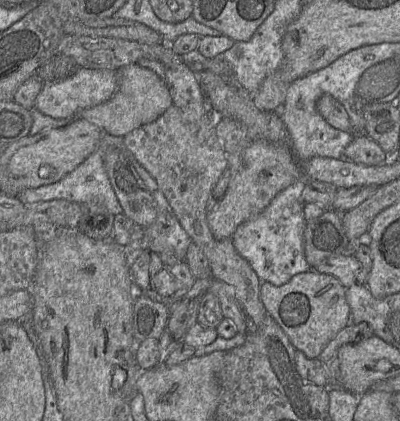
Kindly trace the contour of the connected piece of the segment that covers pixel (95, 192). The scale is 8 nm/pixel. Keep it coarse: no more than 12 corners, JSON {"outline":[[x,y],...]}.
{"outline":[[103,134],[97,149],[55,183],[27,189],[26,205],[54,199],[101,201],[123,213],[104,166],[123,137]]}

